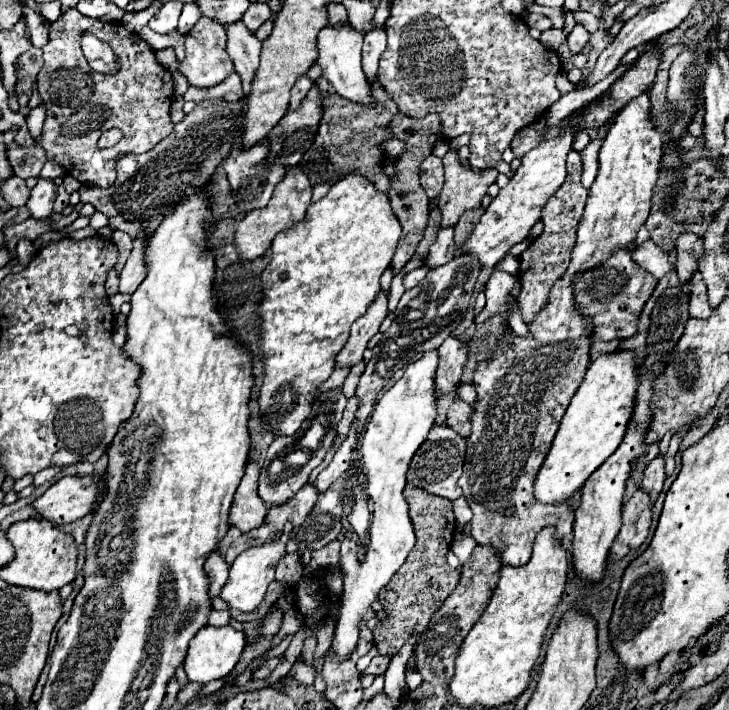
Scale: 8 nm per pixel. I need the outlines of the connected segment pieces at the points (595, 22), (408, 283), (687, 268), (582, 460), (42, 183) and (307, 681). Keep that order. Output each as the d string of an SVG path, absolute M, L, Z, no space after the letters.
M580 10L580 12L574 12L574 16L576 16L576 22L580 22L590 34L594 34L600 28L600 20L590 12L582 12Z
M422 266L406 274L403 278L404 288L408 290L418 285L425 278L428 270L427 266Z
M682 232L676 240L676 264L674 264L680 282L690 280L692 274L698 270L700 254L702 254L702 240L692 232Z
M632 352L602 354L590 362L582 384L560 422L552 448L534 480L536 500L542 504L558 504L568 500L582 488L586 478L620 446L632 414L636 386L638 376Z
M38 178L38 184L32 188L26 208L32 218L48 218L52 214L54 200L56 200L56 184L52 180Z
M298 656L296 662L292 664L290 674L292 674L298 682L304 685L313 685L315 681L315 670L313 666L304 664L300 656Z

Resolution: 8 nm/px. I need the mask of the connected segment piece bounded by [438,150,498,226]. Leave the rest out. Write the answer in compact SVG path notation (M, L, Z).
M458 150L446 152L444 162L444 188L438 196L442 210L442 226L454 226L462 212L476 208L482 202L488 186L496 182L498 172L494 168L476 170L460 162Z

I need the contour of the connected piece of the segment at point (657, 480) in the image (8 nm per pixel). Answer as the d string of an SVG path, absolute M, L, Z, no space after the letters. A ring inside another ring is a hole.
M658 454L644 470L644 480L642 480L642 490L648 492L652 496L652 500L658 498L660 490L662 490L662 484L664 484L664 454Z

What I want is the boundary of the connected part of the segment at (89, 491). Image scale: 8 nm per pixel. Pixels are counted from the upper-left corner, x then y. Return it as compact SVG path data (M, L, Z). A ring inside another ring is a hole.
M70 476L54 482L40 498L32 502L32 508L40 518L62 526L72 524L92 510L92 504L104 492L104 482L94 482L92 476Z

